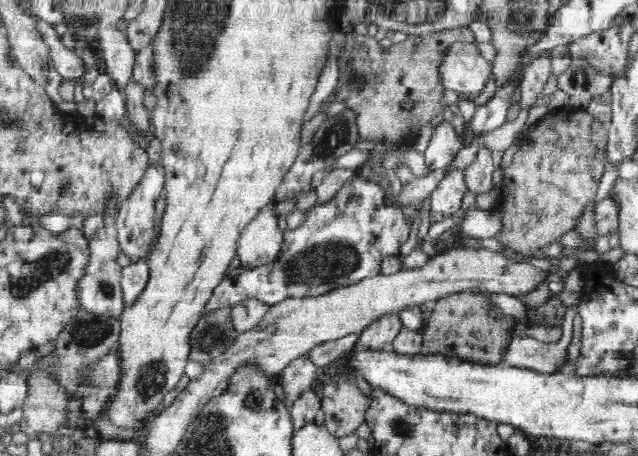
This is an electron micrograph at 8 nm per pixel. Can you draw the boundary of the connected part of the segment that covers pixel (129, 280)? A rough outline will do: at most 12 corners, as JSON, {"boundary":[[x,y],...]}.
{"boundary":[[145,259],[123,262],[125,308],[133,307],[150,279]]}

